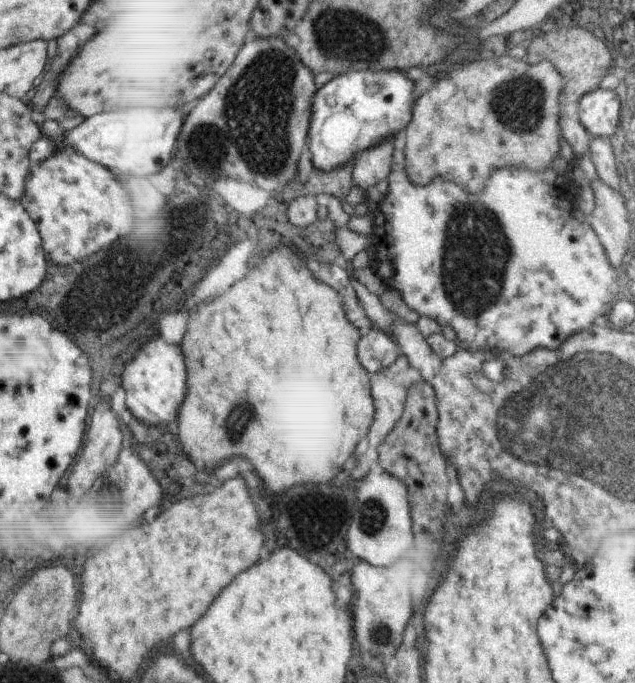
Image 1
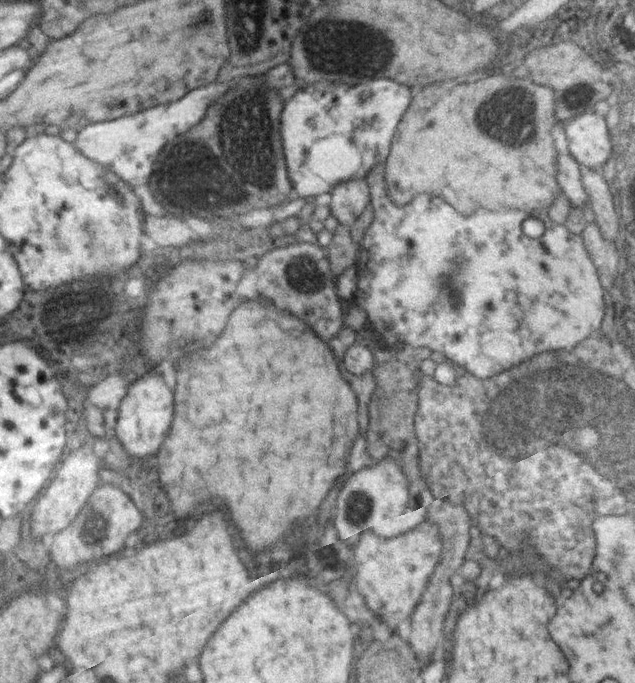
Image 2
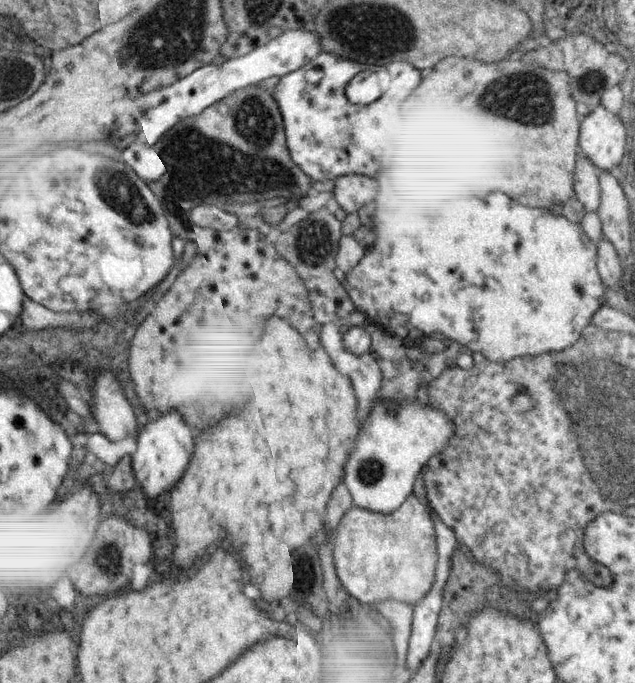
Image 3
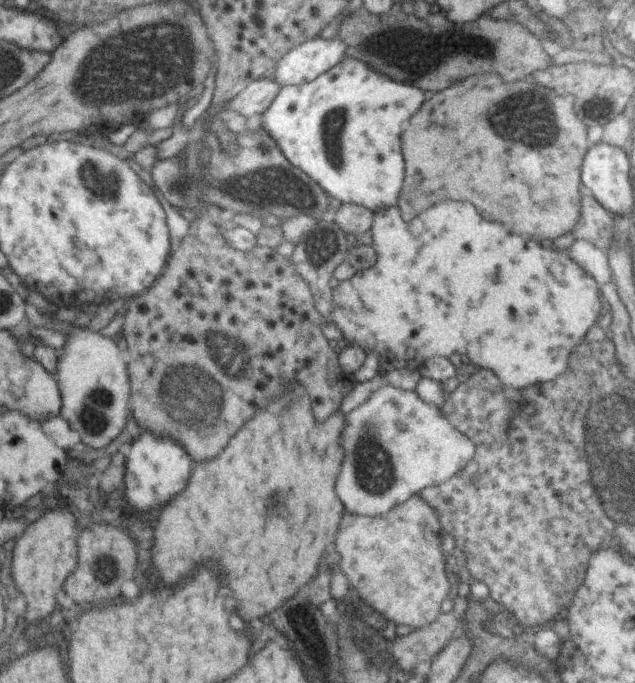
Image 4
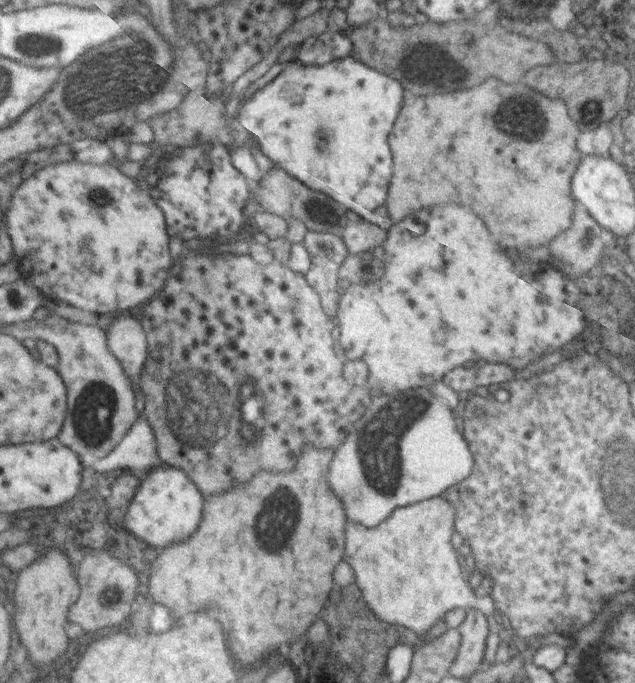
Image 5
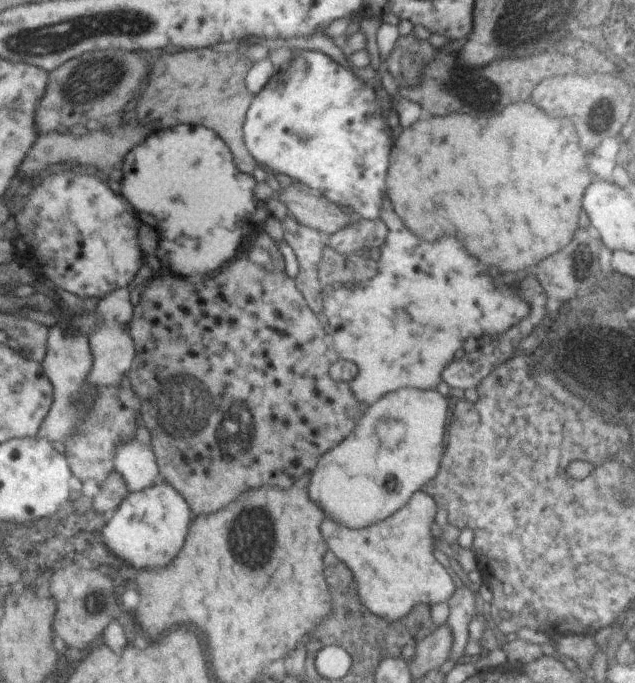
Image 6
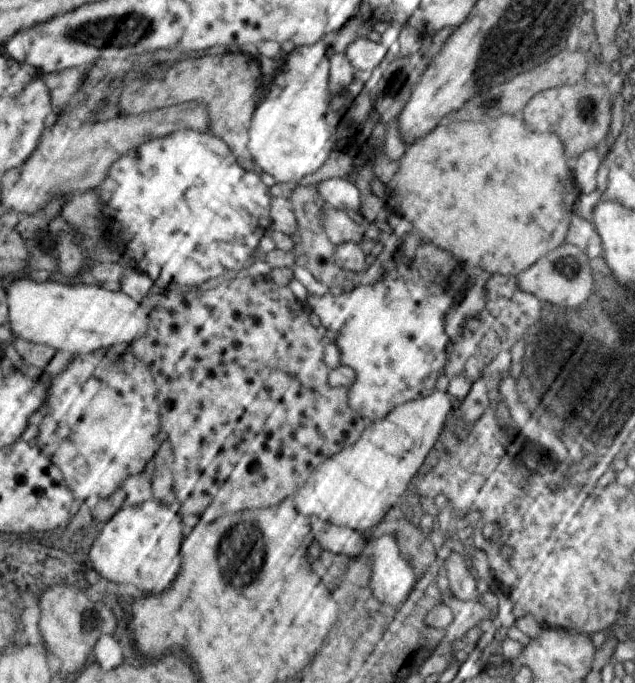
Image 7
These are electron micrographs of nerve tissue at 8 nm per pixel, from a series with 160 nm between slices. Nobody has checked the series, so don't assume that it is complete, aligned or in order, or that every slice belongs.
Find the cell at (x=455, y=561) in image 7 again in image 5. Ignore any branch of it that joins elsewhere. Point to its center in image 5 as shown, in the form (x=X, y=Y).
(x=474, y=630)

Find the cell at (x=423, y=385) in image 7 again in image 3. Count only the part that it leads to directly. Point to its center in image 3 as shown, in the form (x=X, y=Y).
(x=508, y=280)

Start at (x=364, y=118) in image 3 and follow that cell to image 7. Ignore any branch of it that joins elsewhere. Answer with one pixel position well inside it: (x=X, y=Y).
(x=297, y=124)

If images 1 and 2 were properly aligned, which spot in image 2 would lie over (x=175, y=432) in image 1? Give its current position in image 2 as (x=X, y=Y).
(x=162, y=439)

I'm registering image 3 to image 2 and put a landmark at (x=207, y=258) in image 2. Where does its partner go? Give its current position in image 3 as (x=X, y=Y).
(x=216, y=236)

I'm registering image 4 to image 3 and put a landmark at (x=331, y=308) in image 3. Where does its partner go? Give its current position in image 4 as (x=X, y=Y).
(x=335, y=323)

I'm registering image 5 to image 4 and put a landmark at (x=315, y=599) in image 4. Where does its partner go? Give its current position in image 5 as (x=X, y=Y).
(x=325, y=606)

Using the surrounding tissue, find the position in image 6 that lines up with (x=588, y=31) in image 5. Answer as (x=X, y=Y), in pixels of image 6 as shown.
(x=598, y=38)

